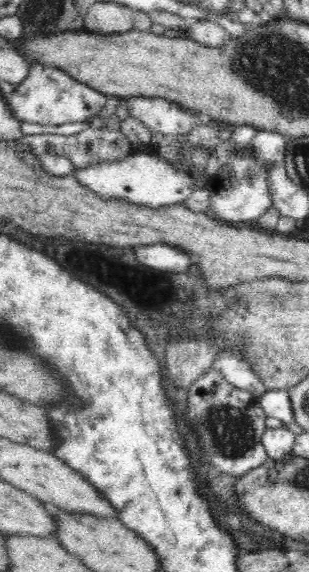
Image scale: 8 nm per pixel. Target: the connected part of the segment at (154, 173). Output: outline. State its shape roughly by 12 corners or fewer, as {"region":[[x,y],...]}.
{"region":[[156,152],[77,168],[102,197],[171,206],[198,188]]}

